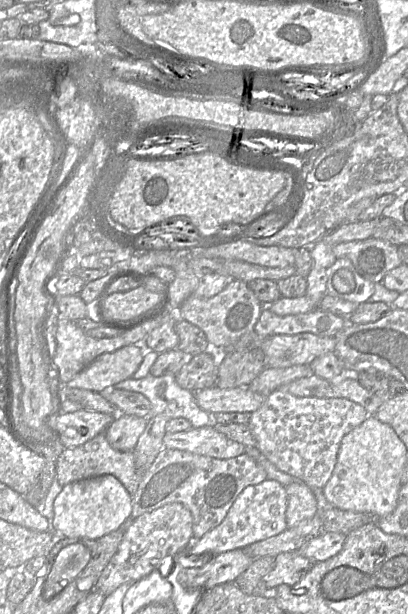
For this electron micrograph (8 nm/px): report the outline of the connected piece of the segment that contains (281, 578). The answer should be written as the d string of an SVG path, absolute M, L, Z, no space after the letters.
M297 551L280 553L274 558L272 570L264 577L264 586L276 588L281 584L294 585L307 573L313 563Z

